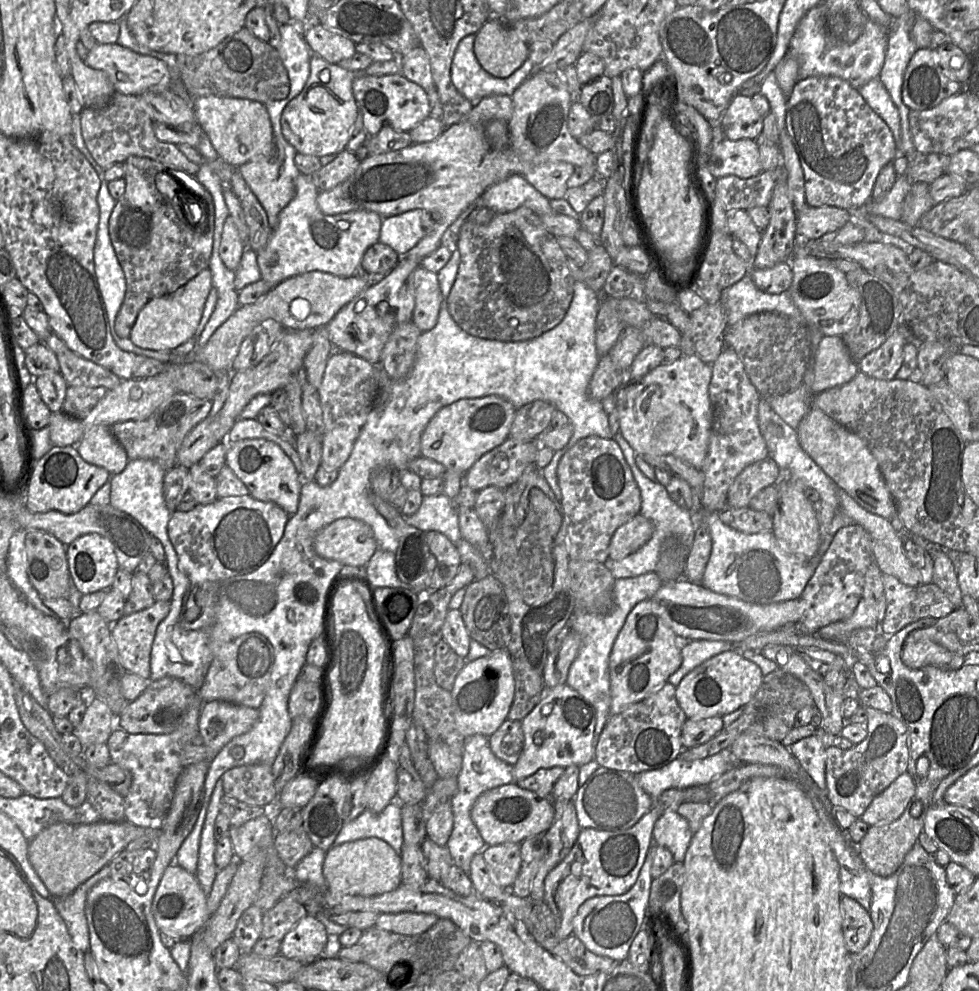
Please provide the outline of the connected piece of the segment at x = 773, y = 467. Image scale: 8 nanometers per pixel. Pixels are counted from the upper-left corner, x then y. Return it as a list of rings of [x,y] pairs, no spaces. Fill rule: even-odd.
[[[771,457],[750,464],[734,479],[727,495],[728,508],[749,507],[751,499],[763,488],[775,485],[782,472]]]

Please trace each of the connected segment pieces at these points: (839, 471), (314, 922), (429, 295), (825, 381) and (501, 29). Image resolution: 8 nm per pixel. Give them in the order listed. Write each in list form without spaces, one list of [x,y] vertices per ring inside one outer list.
[[[814,407],[802,418],[796,433],[803,450],[858,505],[887,520],[897,513],[878,462],[861,437]]]
[[[313,916],[302,918],[281,940],[280,954],[310,963],[321,957],[327,943],[325,927]]]
[[[418,267],[413,273],[413,283],[412,322],[426,332],[436,325],[442,302],[437,273]]]
[[[823,336],[814,358],[813,394],[844,385],[860,371],[841,336]]]
[[[488,20],[475,34],[475,57],[496,78],[506,78],[528,59],[528,44],[504,20]]]

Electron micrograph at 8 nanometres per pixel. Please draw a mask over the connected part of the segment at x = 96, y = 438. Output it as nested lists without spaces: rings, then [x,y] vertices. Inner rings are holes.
[[[97,425],[85,431],[76,449],[87,463],[106,469],[111,476],[121,473],[129,462],[126,450],[111,432],[111,427],[103,425]]]

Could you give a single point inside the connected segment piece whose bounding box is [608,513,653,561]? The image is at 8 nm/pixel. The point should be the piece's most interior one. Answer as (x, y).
(629, 537)

